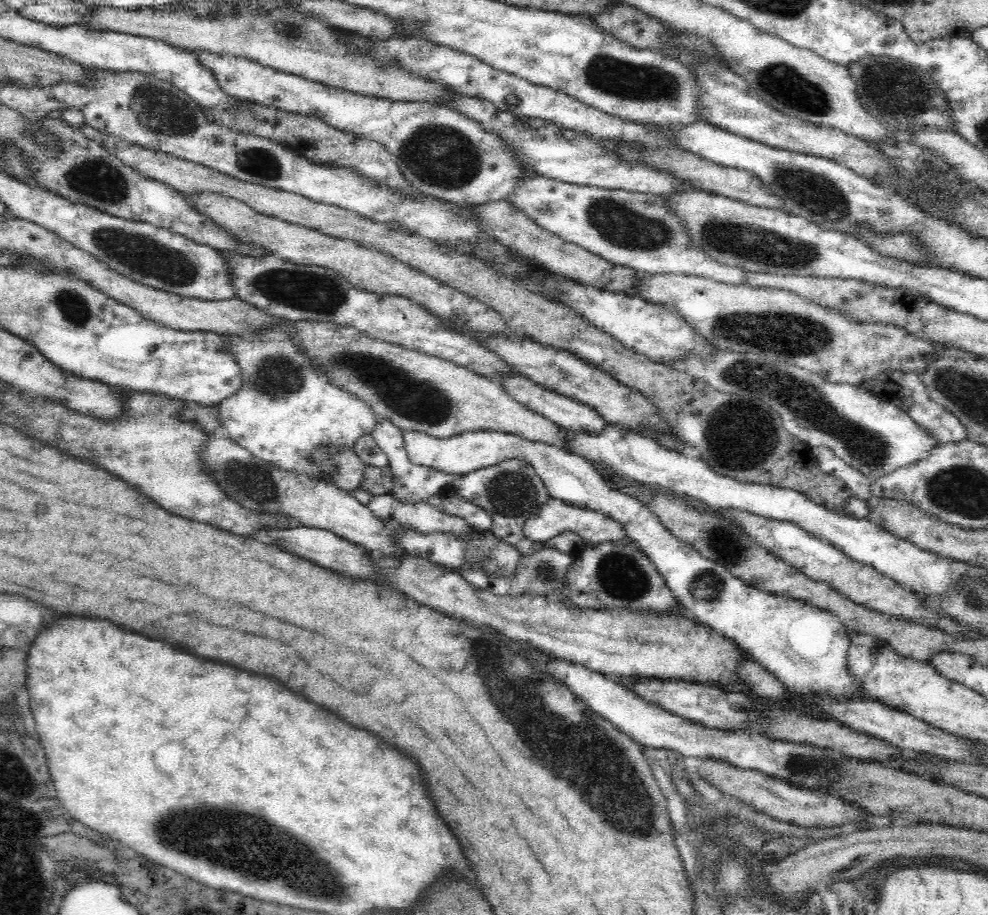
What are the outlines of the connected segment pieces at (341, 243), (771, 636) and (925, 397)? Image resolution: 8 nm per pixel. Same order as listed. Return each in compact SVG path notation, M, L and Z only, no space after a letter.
M210 192L186 195L198 213L209 217L219 228L231 232L243 244L262 246L270 255L279 256L294 264L314 265L335 270L352 286L364 291L409 298L426 311L435 312L437 316L448 318L459 328L466 328L468 331L489 332L490 335L498 335L507 329L502 315L492 307L431 276L426 276L418 269L412 268L386 253L374 248L362 247L348 239L337 239L278 217L256 213L242 201L234 200L234 197Z
M402 431L403 442L409 456L410 462L416 466L430 468L445 474L464 475L482 469L498 466L512 459L526 462L538 477L543 480L549 495L552 498L566 501L571 505L578 505L580 508L589 508L602 512L613 518L625 530L626 537L634 541L634 545L644 552L654 563L656 570L664 577L666 586L674 593L674 597L681 604L684 612L697 622L706 624L726 638L731 638L739 648L744 649L754 661L760 663L768 672L771 672L779 682L782 682L786 690L797 694L800 698L813 699L820 697L825 699L868 699L872 700L863 690L858 680L849 674L847 664L847 650L849 648L849 633L842 621L826 609L816 608L810 603L785 597L784 595L774 596L753 585L747 585L745 581L735 577L732 572L726 570L720 562L715 563L702 557L692 545L686 544L675 538L640 501L632 499L628 495L610 487L603 476L594 468L591 462L578 457L556 445L546 445L540 441L528 441L518 435L506 435L493 431L466 432L462 435L455 435L450 439L434 439L418 431Z
M897 371L888 374L888 378L893 374L898 375L896 390L894 390L892 394L888 394L888 392L878 394L878 397L882 402L892 402L900 411L908 414L908 418L918 424L918 427L926 429L926 432L930 433L930 435L934 435L935 440L940 441L942 444L960 443L968 440L966 430L963 427L963 424L959 422L959 419L946 411L942 405L938 405L936 402L932 401L930 393L926 390L926 387L923 386L920 373L916 371Z

